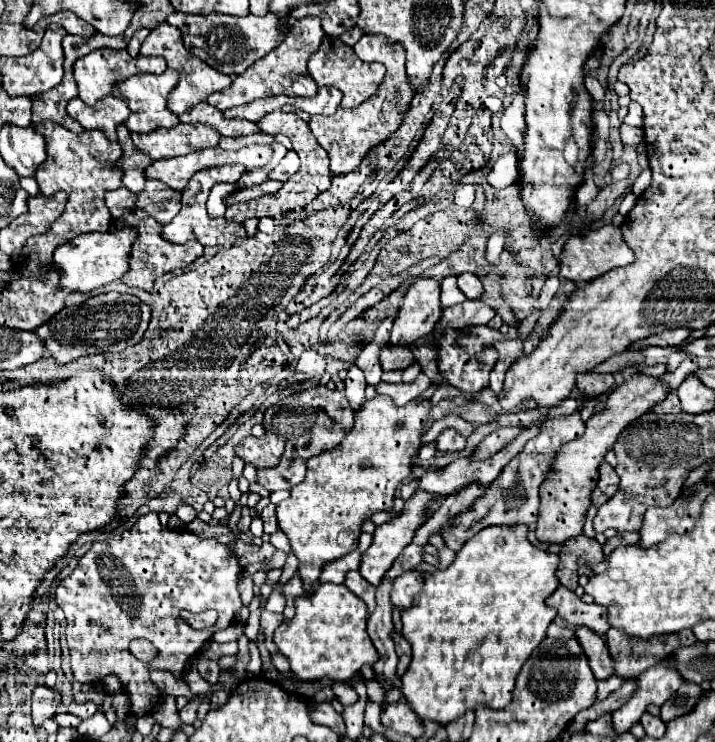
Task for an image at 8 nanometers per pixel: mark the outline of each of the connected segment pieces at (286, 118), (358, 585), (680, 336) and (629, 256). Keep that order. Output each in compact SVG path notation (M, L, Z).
M282 109L274 111L266 115L257 124L259 129L271 135L283 134L286 137L290 137L292 141L292 147L294 151L298 153L300 157L300 169L296 175L292 175L282 187L280 191L274 194L265 194L261 197L246 201L246 203L236 203L232 207L226 209L226 219L230 221L238 221L242 223L244 219L251 219L253 217L260 219L262 217L273 217L282 215L286 211L298 211L298 209L304 209L314 197L318 197L322 191L326 191L330 187L330 169L328 169L328 153L318 145L316 137L312 135L310 127L306 121L302 121L296 113L286 113Z
M350 571L350 573L346 575L344 585L346 585L354 595L358 595L358 597L368 605L368 611L372 613L372 609L376 607L376 599L374 599L376 587L372 587L366 579L362 579L358 571Z
M676 329L676 331L662 331L660 335L652 335L648 339L644 339L640 345L656 345L656 347L676 347L680 345L688 335L690 329Z
M616 214L612 220L613 225L604 225L602 229L592 229L586 231L584 237L570 235L570 239L564 243L564 251L560 255L560 277L576 281L576 283L588 283L596 279L602 273L608 273L610 269L630 265L634 263L634 251L626 245L620 226L626 218L621 214Z

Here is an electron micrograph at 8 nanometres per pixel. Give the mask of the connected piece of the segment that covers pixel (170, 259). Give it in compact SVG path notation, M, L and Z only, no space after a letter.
M136 207L134 209L128 209L122 215L120 221L114 221L114 227L136 227L138 229L138 237L136 237L136 241L132 245L132 251L130 251L130 269L122 277L122 281L128 287L140 287L144 291L150 291L154 287L154 281L158 277L162 277L168 271L174 271L174 269L180 269L180 267L190 265L204 251L204 247L198 241L190 241L190 243L184 243L184 245L174 245L174 243L164 241L160 237L162 223L154 221L148 213L142 213L142 209L136 209Z

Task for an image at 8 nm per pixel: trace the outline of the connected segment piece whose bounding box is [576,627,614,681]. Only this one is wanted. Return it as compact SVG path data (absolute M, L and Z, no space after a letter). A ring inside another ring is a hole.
M582 627L576 629L578 641L588 657L588 663L596 675L596 679L610 679L614 675L614 667L612 667L612 657L610 651L606 647L606 641L600 635L594 635L590 629Z

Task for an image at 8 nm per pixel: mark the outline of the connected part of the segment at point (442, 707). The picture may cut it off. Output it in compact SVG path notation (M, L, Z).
M496 525L496 527L486 527L486 529L478 531L478 535L474 535L472 539L466 541L466 545L456 553L456 559L448 565L448 569L438 569L434 573L424 573L422 575L424 577L422 593L418 593L418 597L412 603L412 607L402 613L402 625L404 625L402 635L412 645L412 663L410 663L408 671L406 671L406 675L402 677L402 693L404 693L406 701L412 705L412 709L416 711L416 715L420 719L432 719L432 721L438 721L442 725L448 725L454 719L462 717L468 709L476 709L482 703L486 703L492 709L502 709L502 707L506 707L512 701L514 681L516 681L516 675L518 675L520 667L530 657L530 653L542 643L542 639L546 637L548 625L556 617L556 611L546 605L546 599L560 585L560 581L556 577L558 555L552 555L548 551L536 549L528 541L528 531L530 531L528 525L506 525L506 527L504 525Z

